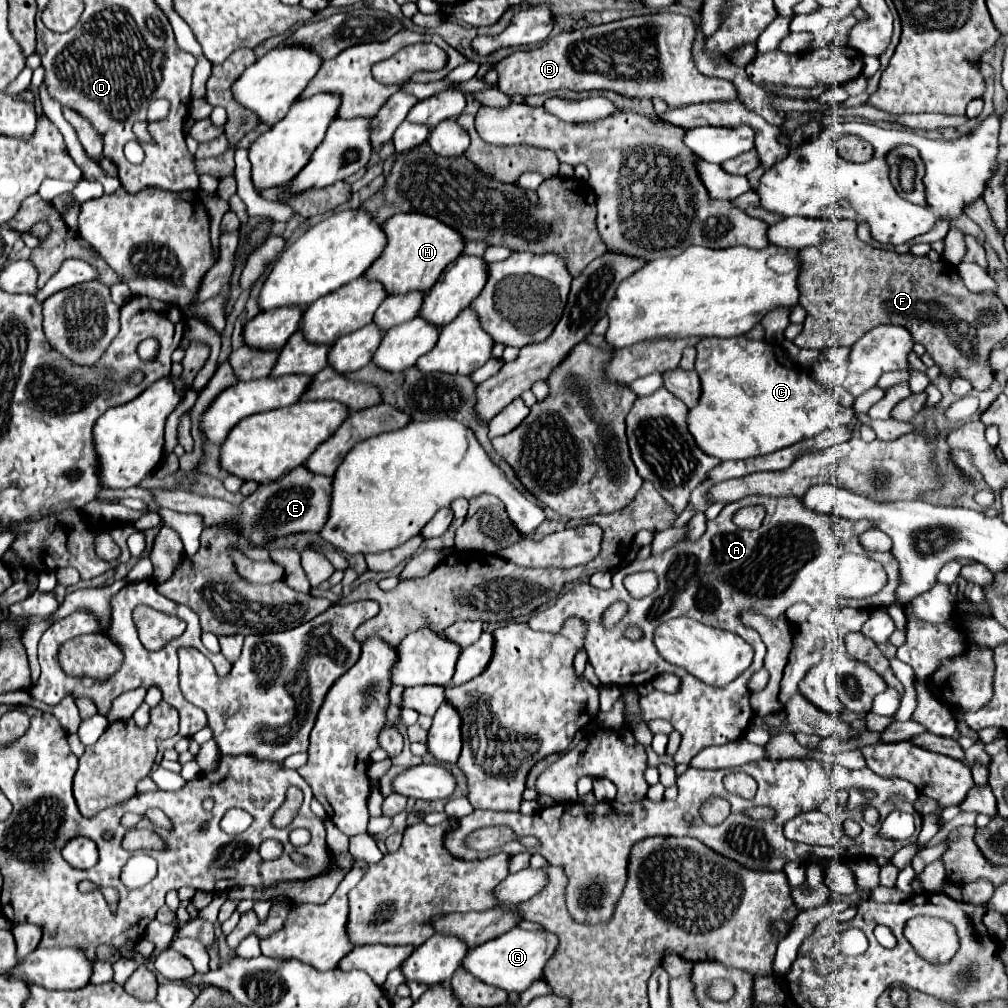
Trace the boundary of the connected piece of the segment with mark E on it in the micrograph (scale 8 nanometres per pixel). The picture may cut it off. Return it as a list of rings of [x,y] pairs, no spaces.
[[[306,466],[294,468],[284,478],[262,484],[258,490],[248,496],[240,506],[232,506],[220,498],[198,496],[190,492],[168,492],[168,490],[152,490],[156,502],[162,508],[170,508],[180,514],[198,512],[204,516],[204,524],[226,524],[232,522],[234,526],[242,526],[244,534],[258,546],[262,546],[270,538],[286,536],[292,532],[320,532],[330,516],[330,488],[332,476],[322,476],[310,472]]]

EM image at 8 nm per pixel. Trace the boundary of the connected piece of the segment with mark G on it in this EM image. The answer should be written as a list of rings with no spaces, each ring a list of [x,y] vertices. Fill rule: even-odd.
[[[514,928],[494,940],[488,940],[468,952],[468,956],[462,962],[462,968],[480,978],[482,982],[488,982],[492,986],[498,986],[506,992],[522,994],[528,990],[536,980],[542,978],[546,962],[556,954],[558,938],[552,932],[546,930],[522,930]]]

